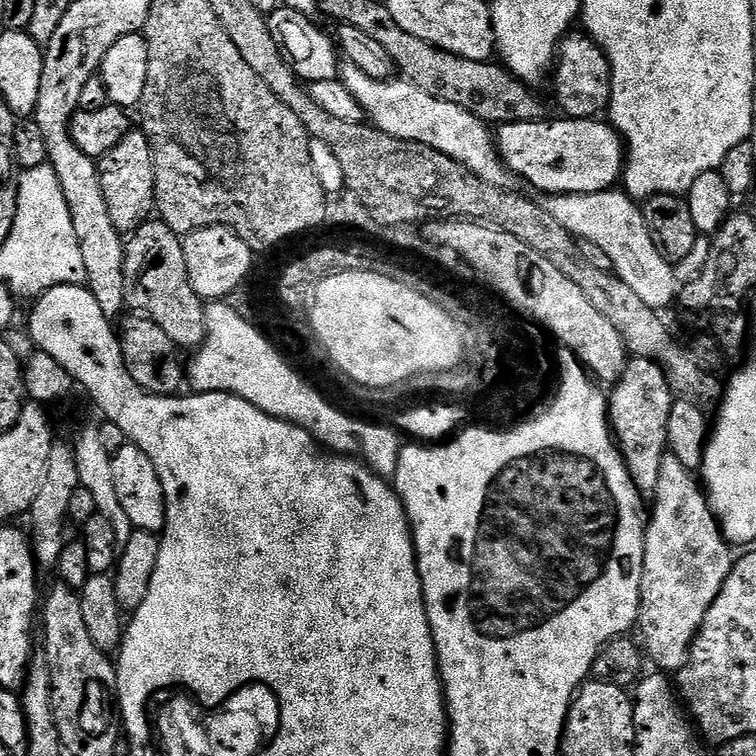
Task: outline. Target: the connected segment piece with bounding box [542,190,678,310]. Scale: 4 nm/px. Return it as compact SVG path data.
M609 190L594 194L570 194L563 192L557 196L545 195L544 208L562 227L576 237L577 241L594 242L610 258L612 272L642 302L650 308L665 310L678 296L678 285L674 278L673 264L662 254L658 254L658 246L650 239L650 230L646 230L646 222L641 205L623 190Z

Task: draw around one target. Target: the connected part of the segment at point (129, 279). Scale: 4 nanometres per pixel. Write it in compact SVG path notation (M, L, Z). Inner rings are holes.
M149 218L127 237L124 245L124 269L126 270L125 305L133 313L143 314L158 322L162 330L181 350L199 349L204 342L206 304L190 286L190 274L186 270L186 254L181 233L176 232L159 218Z

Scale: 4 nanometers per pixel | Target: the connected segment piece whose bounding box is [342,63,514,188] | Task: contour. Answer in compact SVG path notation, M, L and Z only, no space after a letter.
M350 63L343 65L342 79L350 94L354 94L354 98L364 108L365 117L372 127L394 138L434 146L434 150L454 158L462 166L478 174L482 182L490 182L499 188L513 187L514 177L500 157L498 140L493 129L484 121L474 118L470 110L462 110L462 106L454 106L454 102L442 102L442 98L434 98L434 94L418 90L418 86L403 78L369 78L367 74L362 74L362 70L358 70L358 66Z

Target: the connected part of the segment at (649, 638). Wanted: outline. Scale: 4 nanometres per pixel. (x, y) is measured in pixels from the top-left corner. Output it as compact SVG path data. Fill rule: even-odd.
M666 454L662 458L662 470L658 473L658 486L655 492L651 493L650 500L652 500L652 516L650 512L644 529L644 565L642 566L642 586L640 587L638 633L640 632L641 637L639 636L639 639L642 641L642 648L646 653L647 659L651 661L651 663L653 660L653 662L657 664L655 667L659 669L661 673L675 674L679 672L680 667L688 657L688 651L692 649L692 639L696 637L696 633L699 632L702 626L702 622L706 616L706 610L710 610L714 598L718 598L718 594L730 574L734 563L734 555L732 556L733 549L730 547L728 541L724 539L724 533L720 530L720 521L717 520L716 513L713 512L712 508L708 505L708 498L701 481L697 479L691 469L684 468L682 462L678 462L678 458L674 458L671 454Z

